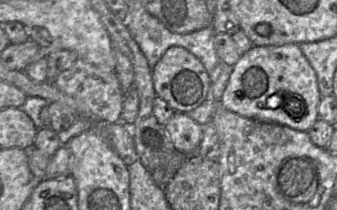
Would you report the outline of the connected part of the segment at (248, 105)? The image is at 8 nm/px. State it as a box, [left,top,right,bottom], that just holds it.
[218,44,321,132]

